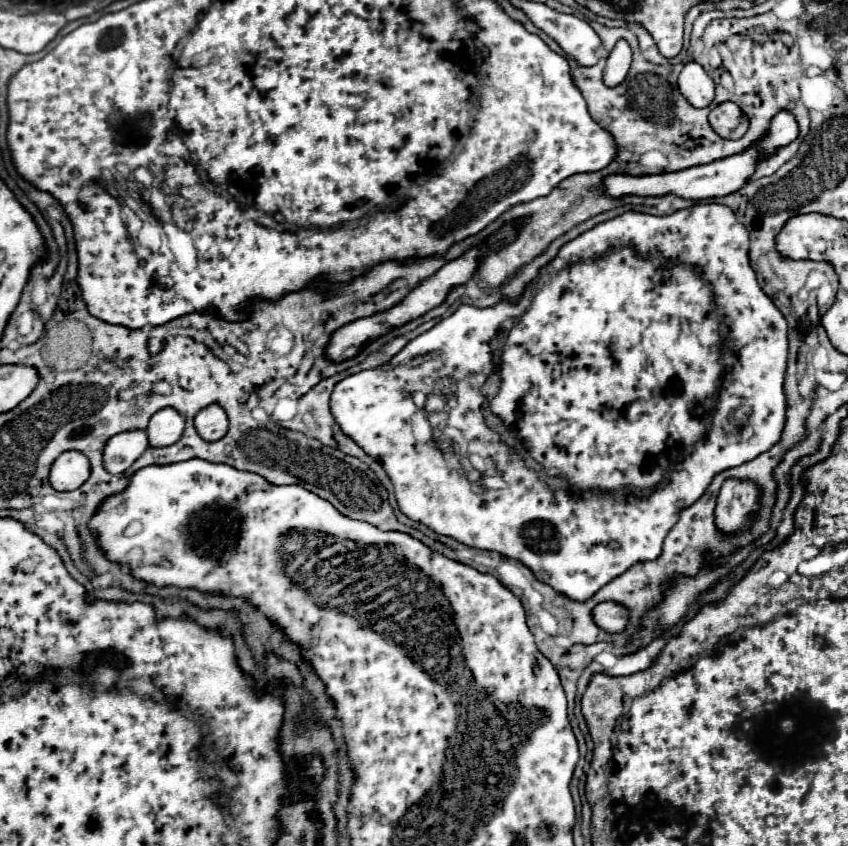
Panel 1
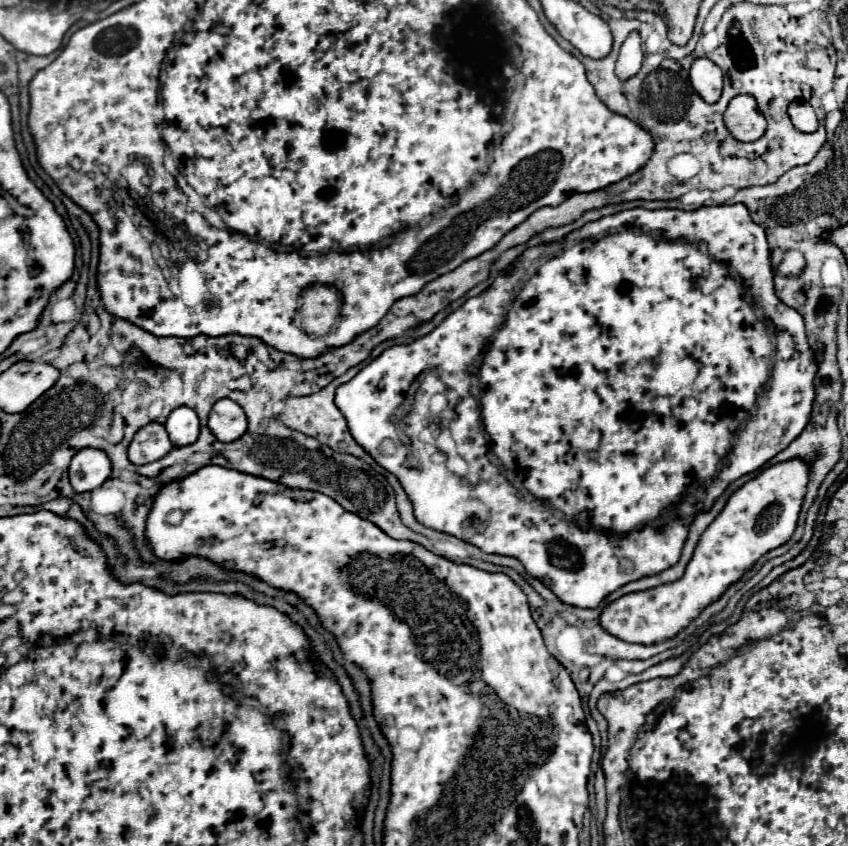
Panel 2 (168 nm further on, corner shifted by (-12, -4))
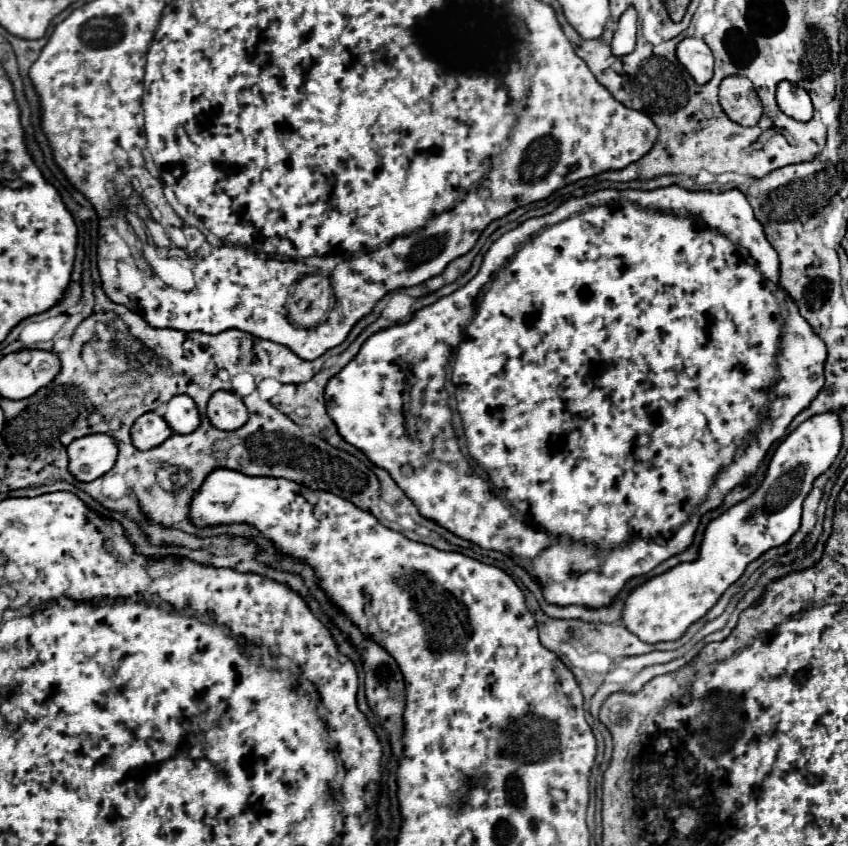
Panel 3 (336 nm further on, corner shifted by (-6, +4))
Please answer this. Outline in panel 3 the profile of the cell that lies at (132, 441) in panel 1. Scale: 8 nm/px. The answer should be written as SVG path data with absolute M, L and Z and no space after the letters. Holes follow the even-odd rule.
M157 413L141 415L131 427L131 441L139 451L149 451L153 447L159 447L171 435L173 429Z

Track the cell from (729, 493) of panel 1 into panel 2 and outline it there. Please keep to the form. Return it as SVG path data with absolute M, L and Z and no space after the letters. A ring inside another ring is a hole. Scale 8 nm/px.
M795 457L771 465L761 475L747 481L729 497L725 509L705 529L695 547L693 559L687 563L685 573L677 581L619 597L601 613L601 625L611 635L627 643L653 645L673 639L707 605L715 603L729 585L739 581L757 559L791 539L807 493L809 473L811 465Z

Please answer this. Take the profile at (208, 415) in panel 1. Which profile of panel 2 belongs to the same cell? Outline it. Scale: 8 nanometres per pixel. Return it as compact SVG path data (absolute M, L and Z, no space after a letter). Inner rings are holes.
M219 399L211 409L209 429L219 441L231 443L247 431L245 411L231 399Z

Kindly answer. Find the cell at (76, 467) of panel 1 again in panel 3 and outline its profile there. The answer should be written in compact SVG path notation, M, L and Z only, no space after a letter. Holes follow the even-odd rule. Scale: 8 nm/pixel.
M87 435L67 447L69 473L77 481L95 481L111 471L117 459L117 445L109 435Z

